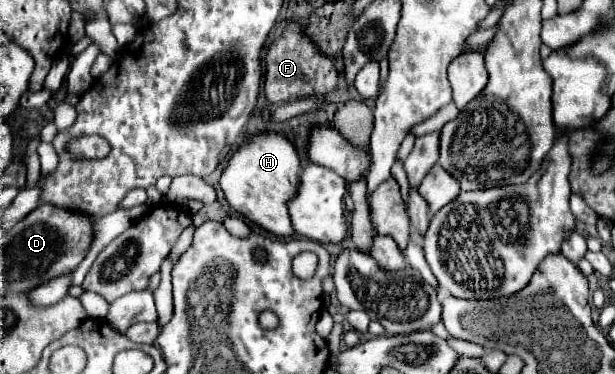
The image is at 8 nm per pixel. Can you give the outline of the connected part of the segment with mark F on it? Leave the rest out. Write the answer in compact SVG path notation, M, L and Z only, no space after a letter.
M287 23L281 39L273 41L273 45L269 47L265 63L267 63L265 97L269 103L289 101L299 95L305 95L305 97L317 95L321 99L321 97L327 97L329 93L335 93L337 89L339 73L335 65L317 51L317 47L299 31L297 23Z

